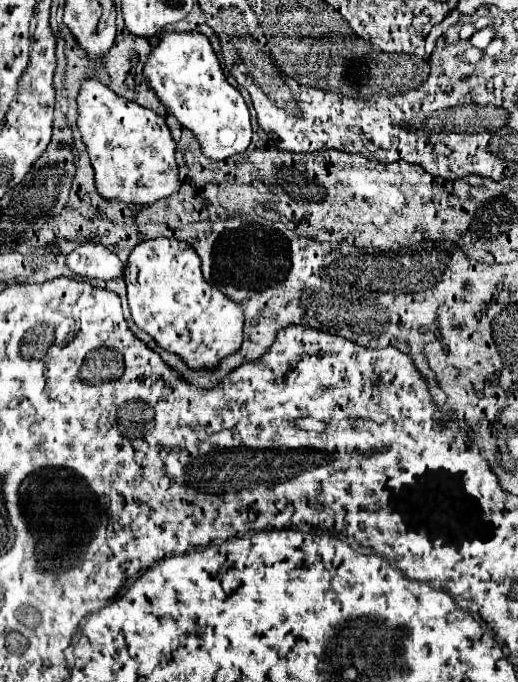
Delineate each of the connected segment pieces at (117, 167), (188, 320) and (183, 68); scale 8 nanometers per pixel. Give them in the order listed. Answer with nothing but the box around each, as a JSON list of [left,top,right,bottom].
[[77,79,179,205],[123,237,243,371],[145,31,251,161]]

